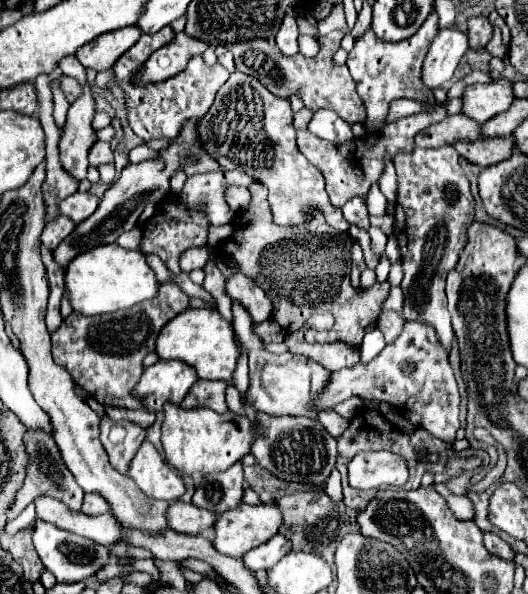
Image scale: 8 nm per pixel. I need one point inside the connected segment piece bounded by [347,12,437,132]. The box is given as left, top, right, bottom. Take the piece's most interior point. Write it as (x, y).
(383, 71)

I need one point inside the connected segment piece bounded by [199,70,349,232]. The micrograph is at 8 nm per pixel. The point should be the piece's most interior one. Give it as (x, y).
(246, 127)

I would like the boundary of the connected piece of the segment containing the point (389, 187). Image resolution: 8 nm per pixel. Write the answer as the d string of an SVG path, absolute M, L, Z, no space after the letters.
M388 154L385 155L385 170L378 182L381 192L388 201L395 201L397 195L397 175L393 162Z

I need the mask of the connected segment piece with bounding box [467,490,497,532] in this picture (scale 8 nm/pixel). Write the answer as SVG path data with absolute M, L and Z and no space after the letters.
M485 490L485 492L481 492L481 494L467 494L467 496L469 496L471 502L475 504L475 524L477 524L483 532L487 532L487 530L497 532L497 530L493 530L493 526L491 526L489 522L485 522L485 508L489 508L489 490Z

